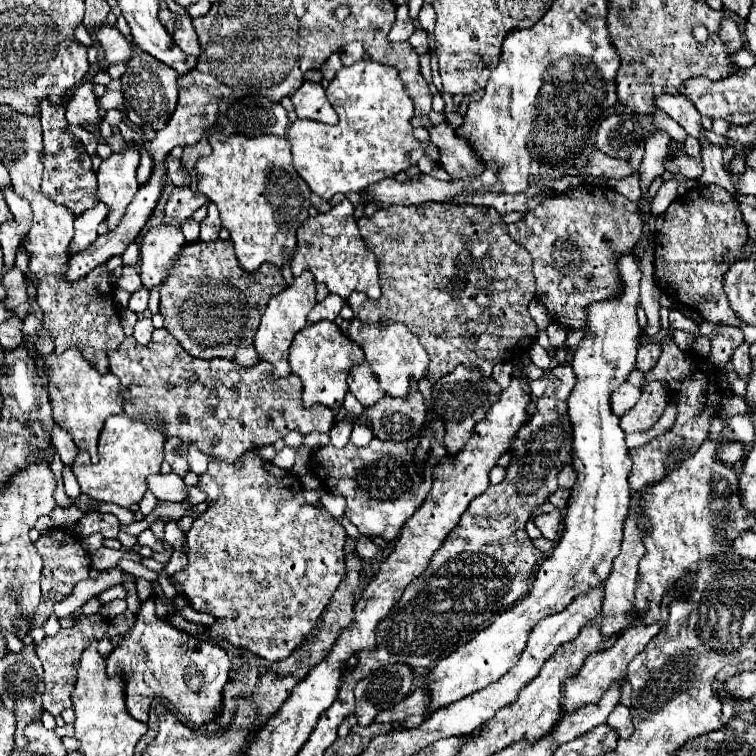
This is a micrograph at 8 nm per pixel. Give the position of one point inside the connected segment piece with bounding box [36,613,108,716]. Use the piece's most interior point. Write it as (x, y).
(60, 655)

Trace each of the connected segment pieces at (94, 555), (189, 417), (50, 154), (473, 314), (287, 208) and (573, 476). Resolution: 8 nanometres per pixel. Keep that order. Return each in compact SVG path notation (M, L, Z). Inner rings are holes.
M102 546L96 551L90 552L93 567L99 571L106 570L116 564L123 557L140 563L142 556L139 553L123 552Z
M164 328L154 330L148 346L140 346L132 336L126 338L116 350L108 352L108 358L110 372L120 378L120 396L124 398L124 412L128 416L136 416L142 412L160 414L160 418L164 418L166 422L166 436L176 436L182 442L192 442L204 454L226 462L238 460L248 450L258 450L262 446L274 444L278 438L284 438L292 430L298 430L300 434L328 434L334 424L334 412L330 408L312 406L310 410L306 410L302 406L302 382L296 374L276 380L268 374L268 362L244 368L224 358L196 360Z
M44 102L42 106L42 136L44 136L44 178L42 178L42 192L50 196L56 204L62 204L72 210L72 214L82 214L84 210L96 206L96 174L92 170L92 160L86 150L78 148L78 138L66 132L66 118L64 118L64 104L52 106Z
M424 202L424 204L416 204L416 206L388 206L388 208L378 208L370 218L360 218L358 220L358 228L360 228L360 236L366 242L366 246L374 252L376 260L378 260L378 274L380 274L380 286L382 286L382 298L380 300L370 300L368 296L354 292L348 298L350 308L354 310L356 318L362 324L376 324L376 326L390 326L390 324L406 324L418 338L420 344L426 348L428 356L430 356L430 364L428 364L428 380L432 384L436 384L442 376L446 376L448 372L452 372L456 366L468 366L468 368L478 368L482 376L492 376L492 368L498 362L516 362L520 360L530 346L534 344L536 338L536 322L532 320L532 316L528 314L528 304L530 300L534 300L534 274L532 274L532 258L530 254L518 246L510 234L508 228L502 220L502 216L488 206L454 206L454 204L440 204L440 202Z
M216 130L214 134L210 134L210 146L212 146L212 154L200 158L196 164L196 172L200 176L198 192L206 194L216 204L220 212L222 228L230 232L230 240L234 242L234 252L240 268L250 274L256 272L264 262L282 268L284 264L288 264L288 260L296 250L296 232L308 220L308 210L312 206L310 188L292 168L288 138L256 136L250 140L246 136L222 136L220 130Z
M568 464L568 466L564 466L564 468L560 470L560 474L558 474L559 488L571 490L576 484L577 476L578 474L576 470L574 470L570 464Z

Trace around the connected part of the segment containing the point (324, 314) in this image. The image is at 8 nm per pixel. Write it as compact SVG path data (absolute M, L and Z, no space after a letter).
M328 294L322 302L318 302L318 304L312 308L312 312L310 312L306 318L308 318L310 324L312 324L312 322L320 322L320 320L334 320L334 318L340 314L342 306L344 306L344 300L342 300L340 296Z

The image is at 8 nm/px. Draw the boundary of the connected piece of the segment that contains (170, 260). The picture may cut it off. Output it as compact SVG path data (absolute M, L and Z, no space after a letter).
M160 224L144 236L140 244L140 278L144 288L152 290L166 280L184 244L186 240L178 226Z

